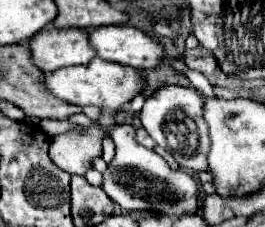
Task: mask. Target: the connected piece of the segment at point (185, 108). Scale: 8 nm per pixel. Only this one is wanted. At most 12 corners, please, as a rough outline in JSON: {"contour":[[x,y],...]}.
{"contour":[[166,85],[142,127],[180,167],[208,171],[210,135],[196,89]]}

